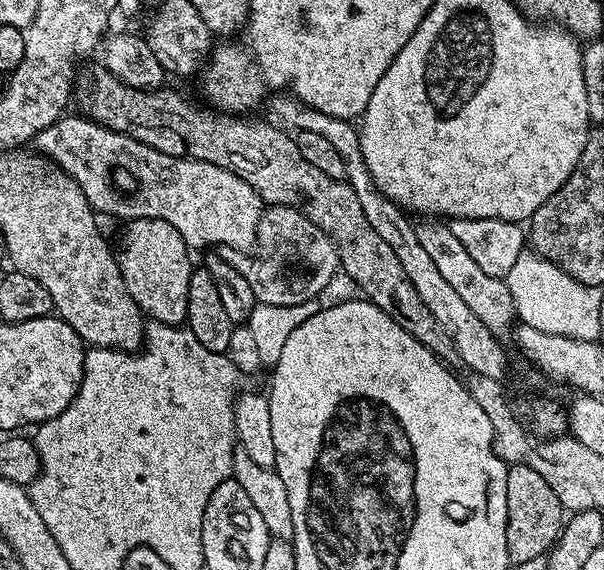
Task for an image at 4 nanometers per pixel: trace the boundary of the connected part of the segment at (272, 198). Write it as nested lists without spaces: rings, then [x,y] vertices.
[[[95,64],[90,70],[90,87],[86,90],[86,103],[83,104],[81,113],[97,122],[99,126],[117,130],[119,134],[126,134],[130,138],[135,138],[137,142],[143,142],[145,146],[151,146],[153,150],[172,155],[173,158],[191,158],[216,164],[240,176],[248,184],[252,184],[252,188],[257,191],[263,203],[274,202],[273,204],[278,206],[308,208],[312,224],[316,224],[316,228],[323,230],[334,241],[334,247],[338,250],[338,265],[341,273],[343,275],[346,273],[363,290],[359,291],[369,301],[376,303],[384,312],[388,312],[388,316],[392,316],[392,320],[396,320],[396,324],[400,324],[404,332],[416,336],[416,340],[420,340],[420,344],[424,344],[424,348],[428,348],[437,358],[447,364],[458,362],[458,353],[452,340],[448,340],[448,332],[438,327],[432,312],[428,312],[424,300],[420,300],[420,292],[412,288],[412,280],[408,280],[408,275],[400,265],[396,252],[392,252],[392,248],[379,236],[376,228],[368,224],[368,216],[364,216],[364,208],[360,208],[360,200],[349,182],[332,180],[332,176],[308,164],[308,160],[304,160],[304,156],[300,153],[300,148],[296,148],[294,137],[287,131],[281,130],[279,126],[274,126],[265,120],[257,122],[254,118],[235,116],[230,112],[215,112],[205,105],[202,107],[189,102],[184,95],[177,94],[174,90],[166,89],[137,90],[126,86],[116,76],[112,76],[112,72],[108,72],[105,66]]]

